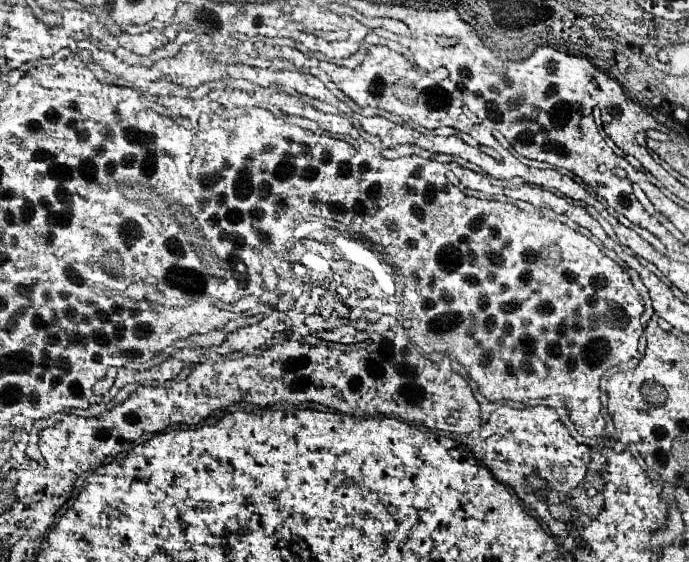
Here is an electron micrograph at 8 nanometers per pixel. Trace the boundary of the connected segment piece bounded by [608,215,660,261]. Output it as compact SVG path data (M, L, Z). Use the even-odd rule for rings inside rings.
M608 215L608 219L610 219L610 223L612 223L612 227L614 227L616 235L618 235L618 241L620 241L622 245L630 247L632 253L644 257L646 261L648 261L648 257L656 257L656 255L660 255L660 253L658 253L650 243L646 243L636 231L632 231L632 229L628 229L628 227L624 227L624 225L620 225L620 223L616 221L616 217Z

